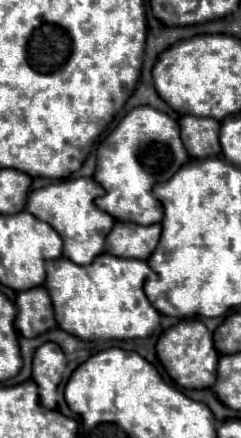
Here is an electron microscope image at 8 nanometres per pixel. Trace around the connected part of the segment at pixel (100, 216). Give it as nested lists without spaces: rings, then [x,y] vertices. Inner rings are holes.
[[[68,178],[62,182],[32,190],[28,196],[26,210],[30,214],[36,214],[36,218],[48,222],[60,234],[64,242],[64,250],[62,250],[64,258],[76,264],[88,264],[96,258],[96,254],[104,252],[104,238],[108,236],[108,230],[112,230],[116,222],[108,212],[100,210],[94,202],[104,194],[106,190],[94,178]]]

